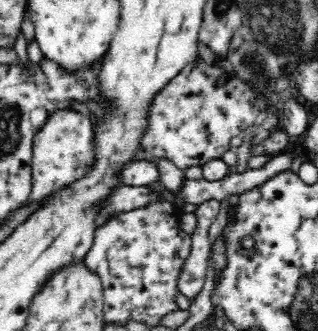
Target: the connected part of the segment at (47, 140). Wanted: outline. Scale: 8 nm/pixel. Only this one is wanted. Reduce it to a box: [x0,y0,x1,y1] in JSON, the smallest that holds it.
[24,108,93,206]

